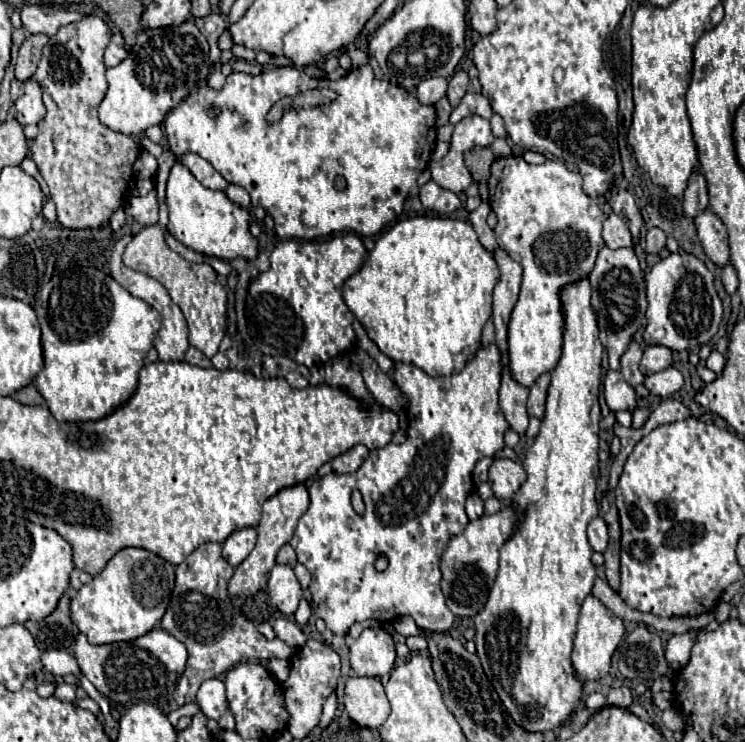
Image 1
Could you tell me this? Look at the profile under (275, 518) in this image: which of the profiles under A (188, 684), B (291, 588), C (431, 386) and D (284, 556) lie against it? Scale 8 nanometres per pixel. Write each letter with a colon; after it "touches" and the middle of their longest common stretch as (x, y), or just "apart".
A: touches (229, 597)
B: touches (269, 576)
C: touches (302, 513)
D: touches (279, 550)

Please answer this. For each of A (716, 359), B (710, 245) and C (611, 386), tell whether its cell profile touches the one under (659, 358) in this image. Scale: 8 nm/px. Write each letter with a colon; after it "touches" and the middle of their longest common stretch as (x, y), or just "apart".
A: apart
B: apart
C: apart

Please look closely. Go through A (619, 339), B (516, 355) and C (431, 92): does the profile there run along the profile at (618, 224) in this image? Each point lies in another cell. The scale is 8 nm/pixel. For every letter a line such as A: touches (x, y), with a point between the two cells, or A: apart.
A: touches (617, 247)
B: touches (602, 230)
C: apart

